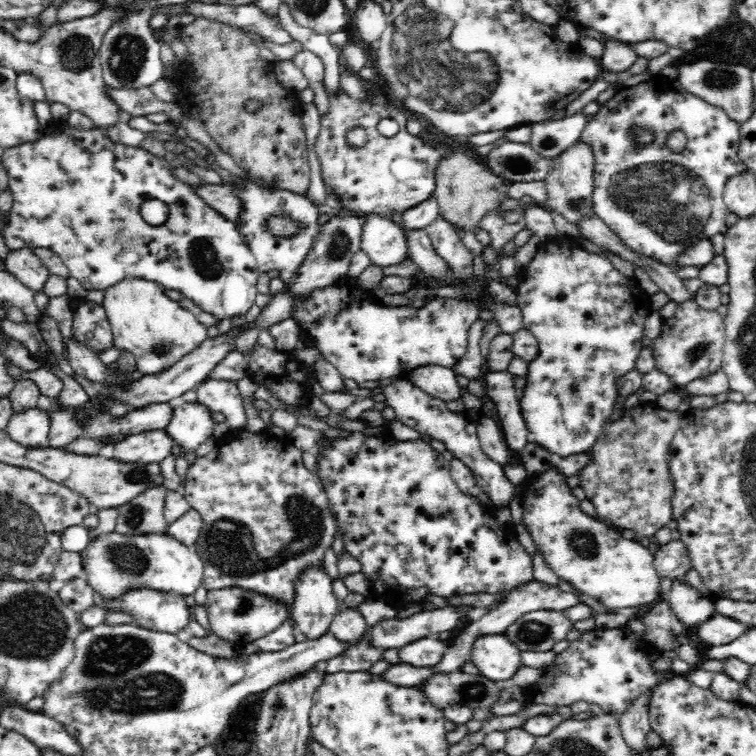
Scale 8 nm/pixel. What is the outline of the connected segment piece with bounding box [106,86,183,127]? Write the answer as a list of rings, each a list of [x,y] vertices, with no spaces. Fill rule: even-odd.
[[[107,86],[106,93],[119,106],[119,110],[138,116],[165,112],[169,116],[168,122],[180,127],[180,120],[183,116],[181,108],[174,102],[158,100],[149,87],[131,90]]]

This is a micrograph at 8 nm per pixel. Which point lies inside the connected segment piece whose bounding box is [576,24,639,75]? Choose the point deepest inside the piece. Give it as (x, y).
(618, 57)

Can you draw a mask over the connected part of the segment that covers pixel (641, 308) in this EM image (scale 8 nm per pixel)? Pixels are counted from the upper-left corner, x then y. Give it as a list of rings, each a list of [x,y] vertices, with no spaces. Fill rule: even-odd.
[[[557,235],[554,239],[541,241],[537,245],[537,252],[533,259],[527,264],[526,270],[521,274],[521,281],[517,284],[517,305],[523,314],[523,324],[537,339],[539,344],[538,358],[528,362],[528,373],[526,374],[526,386],[522,392],[520,408],[522,416],[528,427],[530,439],[542,445],[555,458],[569,458],[574,454],[581,454],[590,451],[598,438],[604,433],[606,424],[609,423],[610,415],[615,408],[618,408],[618,388],[616,383],[624,374],[635,374],[636,358],[643,348],[642,337],[646,316],[650,314],[650,297],[645,290],[635,284],[633,277],[626,277],[618,271],[612,263],[598,254],[587,252],[579,245],[574,237]]]

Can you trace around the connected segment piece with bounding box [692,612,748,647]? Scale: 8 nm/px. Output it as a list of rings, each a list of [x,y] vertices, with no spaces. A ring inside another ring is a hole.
[[[714,612],[706,622],[700,623],[693,629],[694,633],[692,634],[697,634],[701,640],[701,646],[715,647],[730,644],[747,630],[748,628],[745,624]]]

